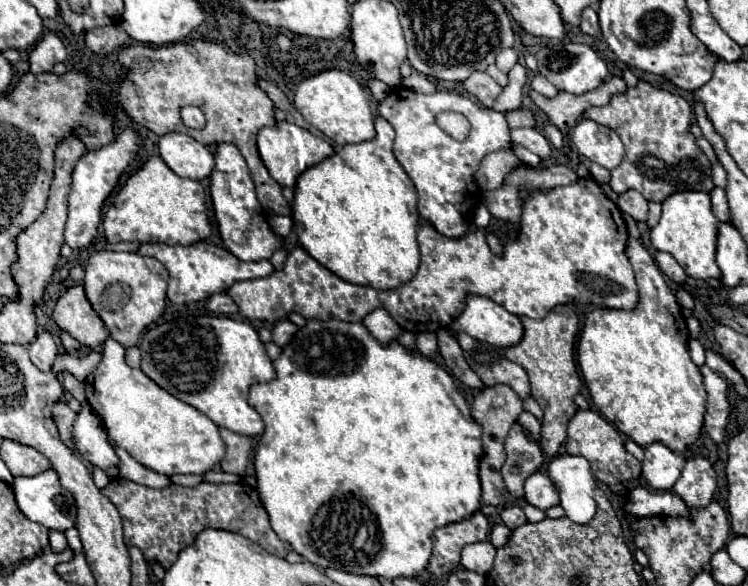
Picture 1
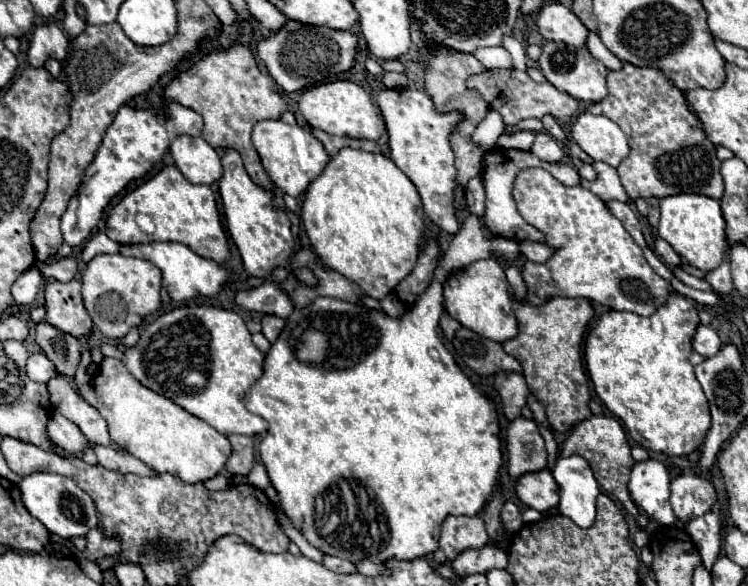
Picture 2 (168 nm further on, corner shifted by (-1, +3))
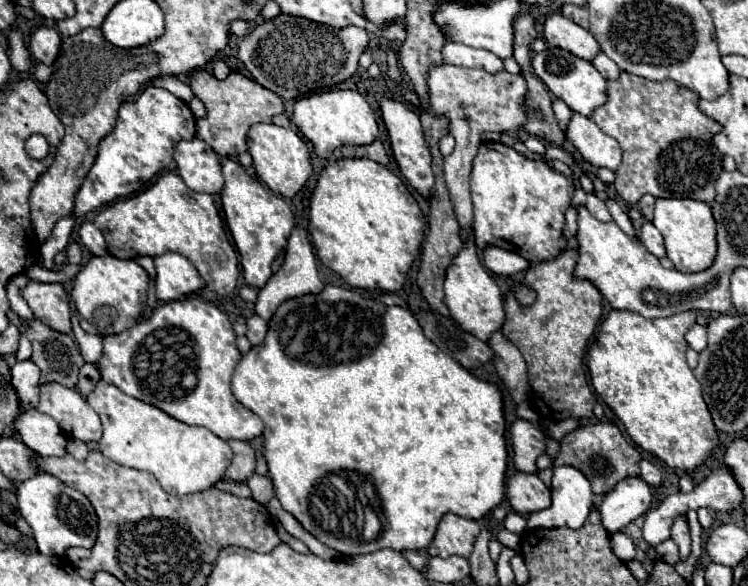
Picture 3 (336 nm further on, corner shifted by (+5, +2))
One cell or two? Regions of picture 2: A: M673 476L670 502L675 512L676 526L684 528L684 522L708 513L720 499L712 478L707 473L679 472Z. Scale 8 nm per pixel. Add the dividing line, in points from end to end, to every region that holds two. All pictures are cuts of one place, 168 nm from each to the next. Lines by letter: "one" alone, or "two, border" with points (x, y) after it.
A: one

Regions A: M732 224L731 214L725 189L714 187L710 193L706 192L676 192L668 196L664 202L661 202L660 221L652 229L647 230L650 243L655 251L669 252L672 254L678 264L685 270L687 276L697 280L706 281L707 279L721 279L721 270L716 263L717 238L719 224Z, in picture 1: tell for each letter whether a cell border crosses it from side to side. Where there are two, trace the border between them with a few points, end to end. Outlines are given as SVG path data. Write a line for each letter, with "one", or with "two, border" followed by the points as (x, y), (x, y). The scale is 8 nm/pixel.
A: two, border (709, 193), (713, 214), (721, 222)

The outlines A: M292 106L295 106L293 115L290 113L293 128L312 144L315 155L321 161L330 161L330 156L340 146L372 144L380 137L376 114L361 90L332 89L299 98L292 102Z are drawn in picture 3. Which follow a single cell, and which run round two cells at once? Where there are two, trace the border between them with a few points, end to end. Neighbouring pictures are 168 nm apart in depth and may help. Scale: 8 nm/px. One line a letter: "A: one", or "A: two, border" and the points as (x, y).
A: one

